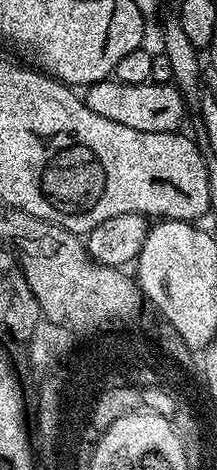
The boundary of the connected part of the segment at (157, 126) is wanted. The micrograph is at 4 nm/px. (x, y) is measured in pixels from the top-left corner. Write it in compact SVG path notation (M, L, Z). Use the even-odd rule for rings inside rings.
M105 80L87 87L82 97L90 112L98 112L98 116L106 116L106 120L114 120L117 124L126 124L126 128L138 128L138 132L171 134L179 131L186 122L184 98L174 84L153 81L122 84L115 80Z

